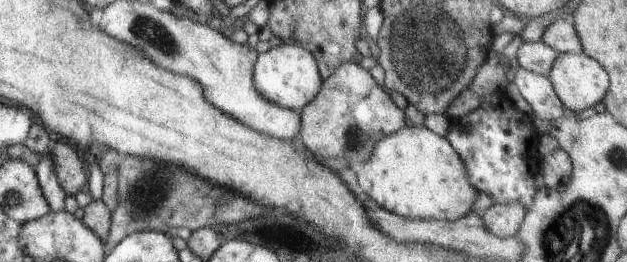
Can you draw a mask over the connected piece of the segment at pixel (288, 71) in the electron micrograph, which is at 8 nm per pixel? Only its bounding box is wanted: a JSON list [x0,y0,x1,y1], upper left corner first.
[255,44,323,112]

